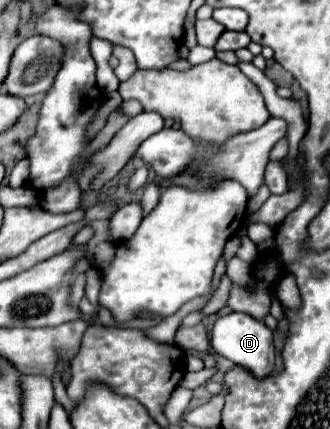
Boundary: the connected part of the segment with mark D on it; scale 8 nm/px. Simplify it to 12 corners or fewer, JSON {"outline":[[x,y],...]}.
{"outline":[[244,312],[220,316],[212,350],[264,378],[272,330]]}

